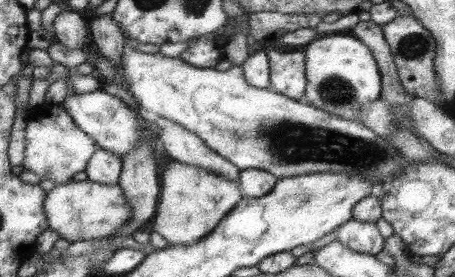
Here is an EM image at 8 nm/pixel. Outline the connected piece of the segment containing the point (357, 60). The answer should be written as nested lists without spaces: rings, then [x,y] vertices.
[[[335,33],[313,39],[301,50],[306,85],[299,100],[337,118],[361,123],[358,110],[380,93],[380,74],[369,49],[351,35]]]

